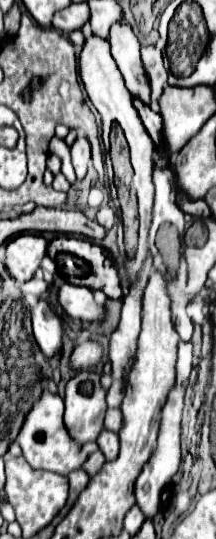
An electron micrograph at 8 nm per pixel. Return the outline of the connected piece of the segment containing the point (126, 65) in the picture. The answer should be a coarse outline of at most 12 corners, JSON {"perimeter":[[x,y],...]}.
{"perimeter":[[127,23],[111,27],[111,55],[135,99],[151,109],[151,83]]}

